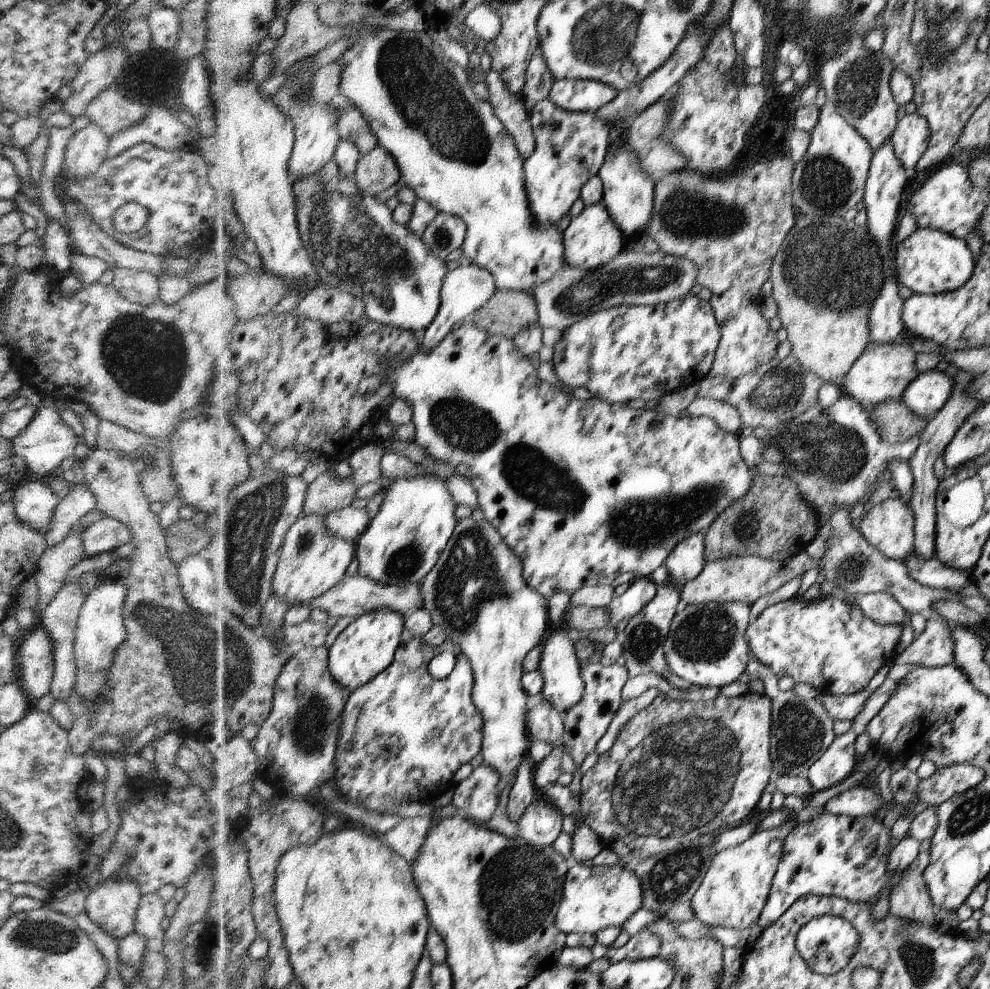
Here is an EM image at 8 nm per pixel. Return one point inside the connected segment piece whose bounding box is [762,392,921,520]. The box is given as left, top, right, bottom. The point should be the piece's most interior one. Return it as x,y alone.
834,455

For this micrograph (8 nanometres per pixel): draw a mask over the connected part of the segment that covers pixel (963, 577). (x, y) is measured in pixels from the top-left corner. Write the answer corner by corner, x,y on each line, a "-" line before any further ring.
915,550
905,558
908,574
920,584
930,588
962,588
973,582
971,571
958,571
944,566
935,556
925,559
919,557

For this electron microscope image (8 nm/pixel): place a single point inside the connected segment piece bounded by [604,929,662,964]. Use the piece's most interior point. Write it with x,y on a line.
643,945

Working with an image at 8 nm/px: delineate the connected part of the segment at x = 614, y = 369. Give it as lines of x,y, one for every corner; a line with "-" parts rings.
688,294
665,303
620,305
582,317
582,320
562,330
561,337
553,346
551,363
563,384
570,388
582,386
592,397
622,405
638,398
642,398
644,402
656,401
682,386
700,382
710,374
720,340
722,326
715,317
711,302
698,298
698,295

